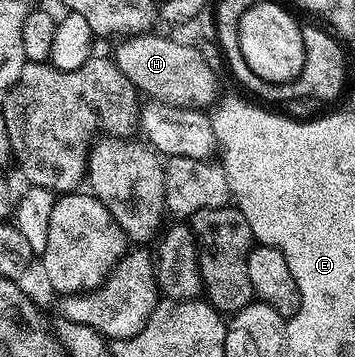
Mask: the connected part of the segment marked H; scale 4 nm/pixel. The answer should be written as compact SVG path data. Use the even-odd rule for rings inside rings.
M155 35L130 36L118 43L120 46L113 53L113 59L121 70L121 74L125 74L125 78L129 78L129 82L133 82L133 86L144 97L151 96L147 98L154 98L160 104L169 104L173 108L210 109L220 99L219 80L215 77L215 72L211 69L210 62L203 57L202 50L194 48L191 44L182 44L179 40L170 40L167 36Z

